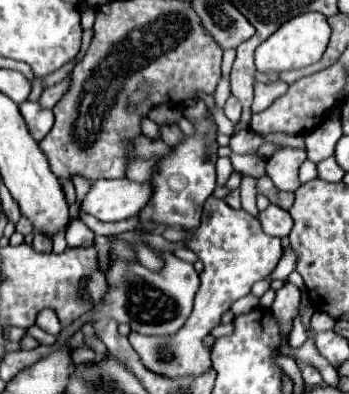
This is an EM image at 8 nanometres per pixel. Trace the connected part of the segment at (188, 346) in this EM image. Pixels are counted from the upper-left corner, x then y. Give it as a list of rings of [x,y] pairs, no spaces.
[[[215,196],[205,202],[201,224],[191,232],[187,248],[193,250],[203,262],[203,272],[199,274],[201,286],[195,294],[189,320],[173,336],[141,336],[139,332],[129,334],[129,342],[145,368],[165,378],[195,378],[211,368],[209,350],[203,346],[203,338],[221,322],[221,314],[227,312],[235,300],[247,296],[255,282],[269,278],[283,254],[281,240],[267,236],[257,218],[245,210],[233,210]]]

